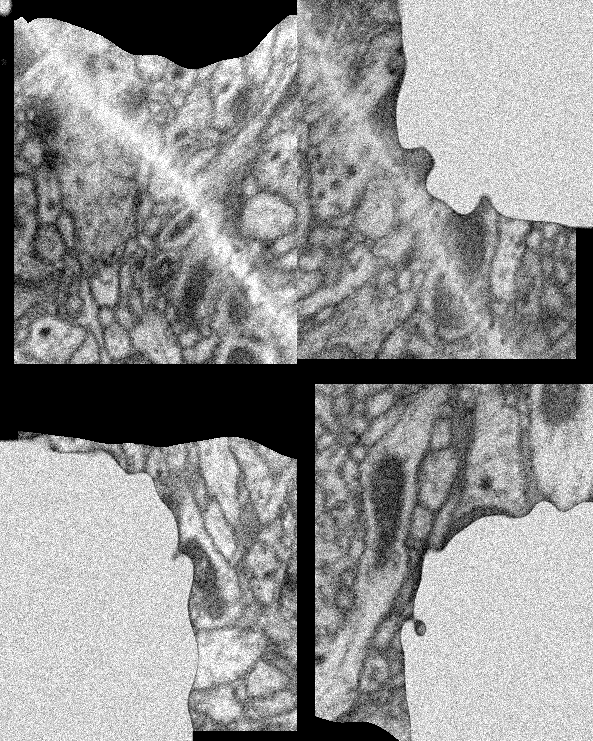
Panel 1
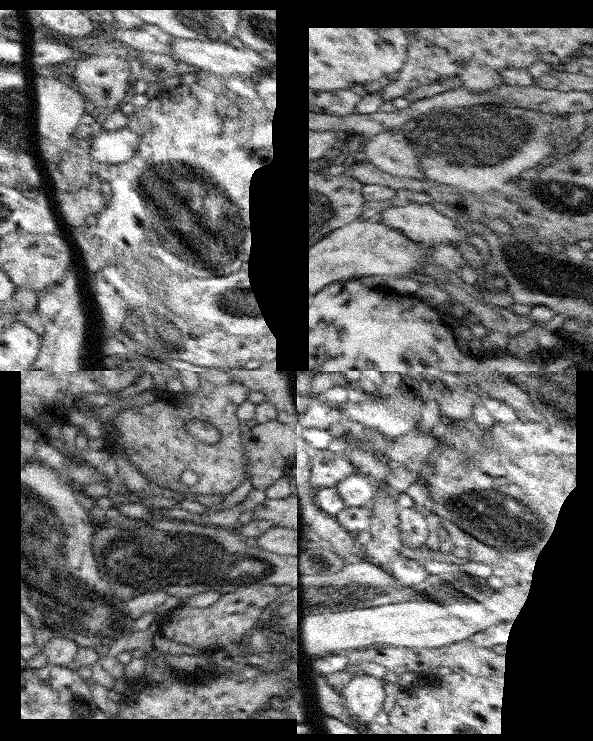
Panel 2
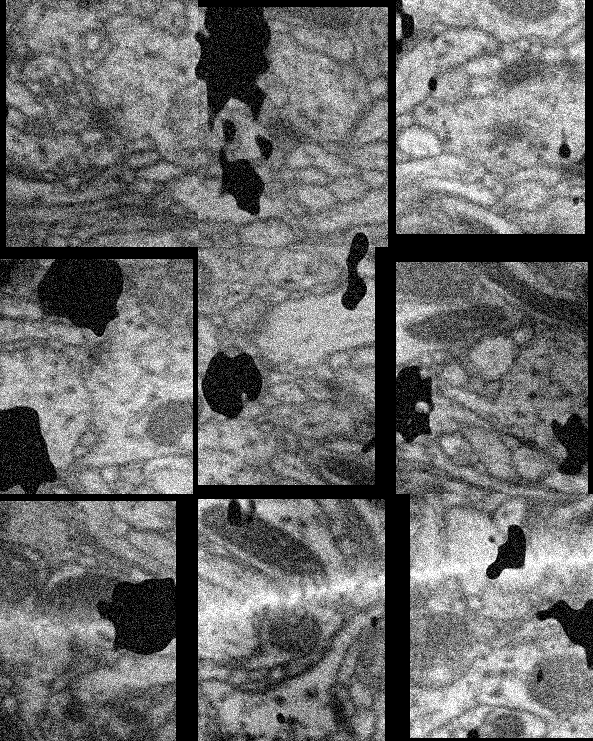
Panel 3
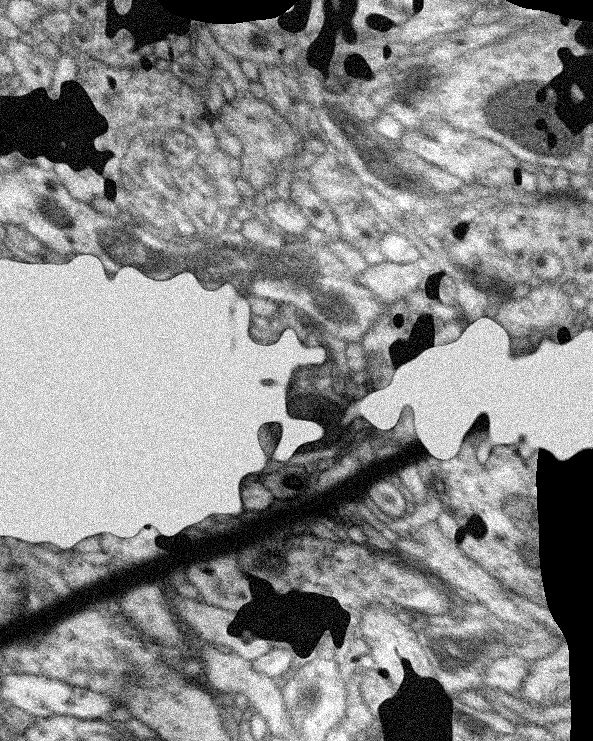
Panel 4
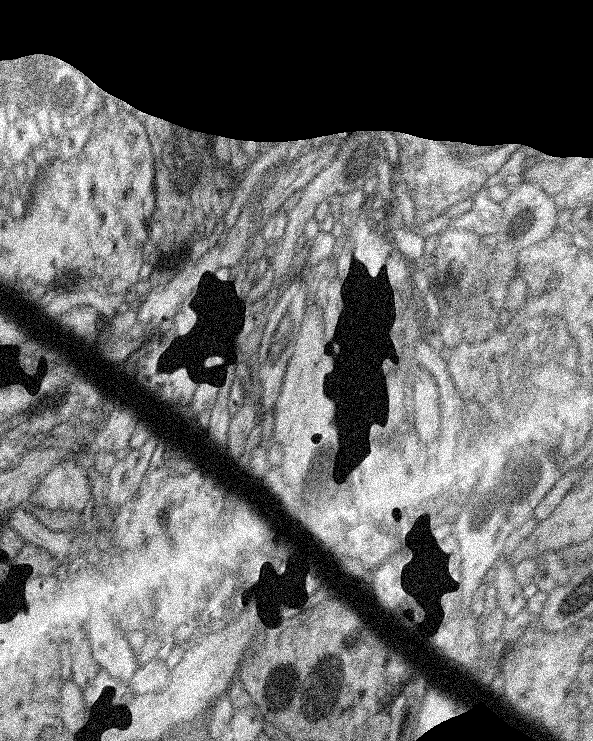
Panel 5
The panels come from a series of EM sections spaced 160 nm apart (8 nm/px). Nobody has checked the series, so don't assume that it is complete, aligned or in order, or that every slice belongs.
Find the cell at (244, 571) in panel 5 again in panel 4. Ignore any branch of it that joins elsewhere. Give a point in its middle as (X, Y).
(387, 497)

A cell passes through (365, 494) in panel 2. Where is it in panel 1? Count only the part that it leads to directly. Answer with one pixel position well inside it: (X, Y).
(105, 286)

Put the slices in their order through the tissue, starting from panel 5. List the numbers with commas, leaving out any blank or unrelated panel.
5, 4, 1, 3, 2

